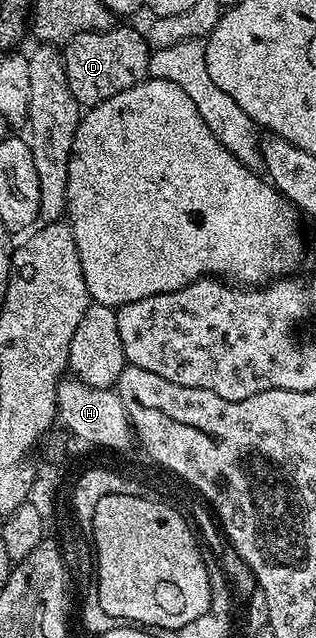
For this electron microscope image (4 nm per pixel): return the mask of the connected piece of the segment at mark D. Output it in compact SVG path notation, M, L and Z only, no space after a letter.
M114 25L107 31L84 31L63 47L67 85L82 108L95 107L112 95L144 83L149 74L150 54L151 48L140 30Z

